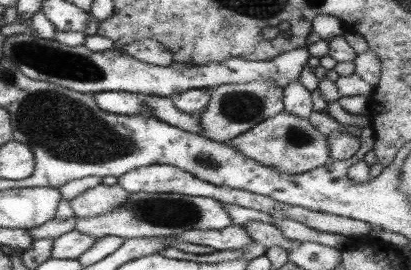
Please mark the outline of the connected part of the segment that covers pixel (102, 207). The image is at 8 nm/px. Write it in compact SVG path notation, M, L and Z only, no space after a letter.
M100 183L68 201L73 210L73 216L92 218L106 214L113 208L124 204L130 195L117 184L108 186Z

